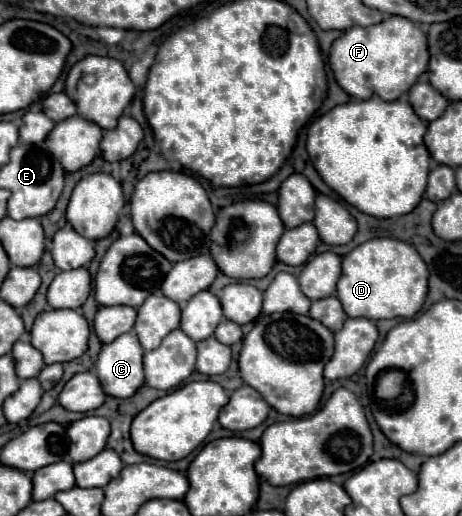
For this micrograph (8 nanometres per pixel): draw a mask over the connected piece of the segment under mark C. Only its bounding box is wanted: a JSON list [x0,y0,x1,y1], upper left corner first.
[96,333,144,399]

